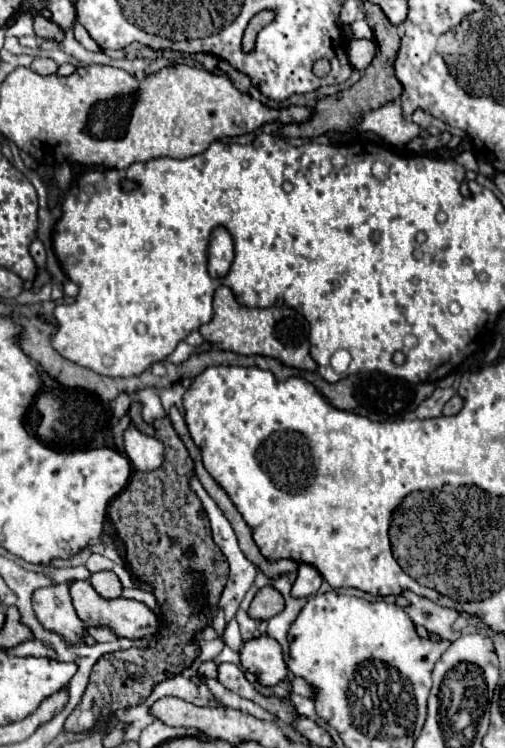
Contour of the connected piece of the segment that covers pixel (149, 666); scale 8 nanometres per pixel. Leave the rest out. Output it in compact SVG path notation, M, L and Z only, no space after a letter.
M167 416L155 420L153 426L155 438L165 444L165 460L161 468L153 472L135 472L127 488L111 500L107 516L127 546L131 572L155 588L161 618L167 626L155 636L153 648L129 648L105 654L93 666L89 686L65 722L67 732L87 732L97 718L141 704L155 684L189 668L199 654L197 644L193 644L193 634L199 634L211 624L227 582L229 564L211 538L209 520L199 498L189 488L193 460Z

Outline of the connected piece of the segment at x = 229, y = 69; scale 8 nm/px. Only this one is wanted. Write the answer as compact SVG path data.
M219 60L219 68L231 78L231 82L235 84L235 88L239 90L239 92L243 92L243 94L249 94L249 90L251 90L251 80L245 76L245 74L241 74L239 70L235 70L229 62L225 62L225 60Z

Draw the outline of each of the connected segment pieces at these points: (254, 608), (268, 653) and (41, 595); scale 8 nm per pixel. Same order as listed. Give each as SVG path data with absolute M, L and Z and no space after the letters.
M265 586L257 592L255 600L251 602L249 616L255 620L269 620L269 618L277 616L283 608L285 608L283 596L277 590L273 590L271 586Z
M259 636L243 644L241 666L251 672L261 686L275 686L287 678L281 646L269 636Z
M53 584L33 594L33 608L43 628L59 634L69 646L79 644L87 636L87 626L75 614L69 596L69 584Z

